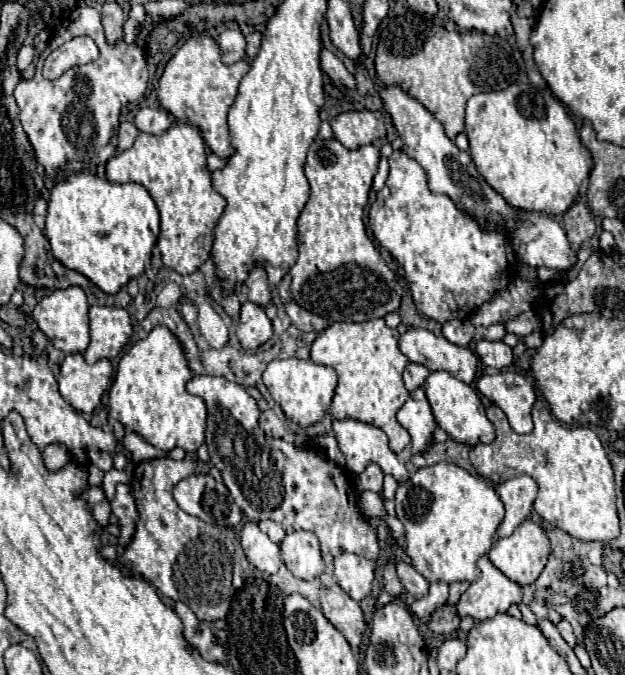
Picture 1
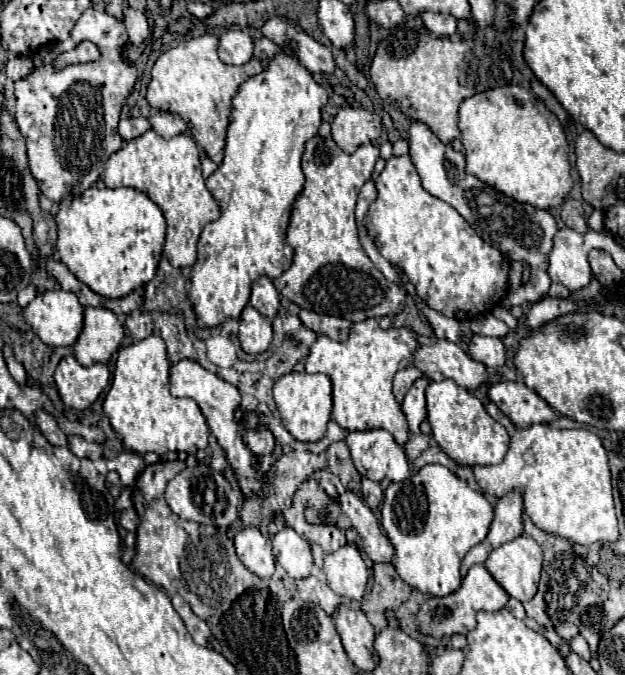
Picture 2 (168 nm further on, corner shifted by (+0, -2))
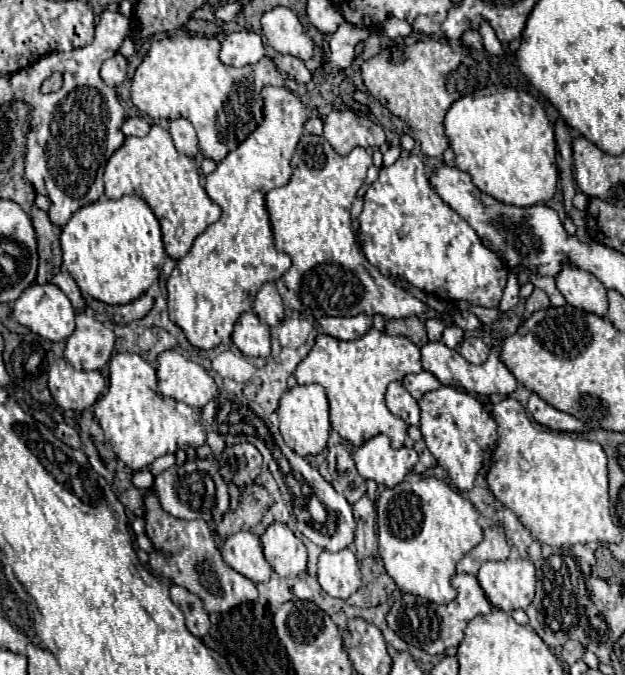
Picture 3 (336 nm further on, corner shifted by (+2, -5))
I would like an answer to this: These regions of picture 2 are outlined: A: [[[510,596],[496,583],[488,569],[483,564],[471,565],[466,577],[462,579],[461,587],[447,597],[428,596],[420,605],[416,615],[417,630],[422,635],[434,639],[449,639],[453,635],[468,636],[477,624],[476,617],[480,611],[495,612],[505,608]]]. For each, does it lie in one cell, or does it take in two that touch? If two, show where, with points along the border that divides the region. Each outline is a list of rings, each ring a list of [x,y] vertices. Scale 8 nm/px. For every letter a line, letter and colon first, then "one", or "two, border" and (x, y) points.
A: one

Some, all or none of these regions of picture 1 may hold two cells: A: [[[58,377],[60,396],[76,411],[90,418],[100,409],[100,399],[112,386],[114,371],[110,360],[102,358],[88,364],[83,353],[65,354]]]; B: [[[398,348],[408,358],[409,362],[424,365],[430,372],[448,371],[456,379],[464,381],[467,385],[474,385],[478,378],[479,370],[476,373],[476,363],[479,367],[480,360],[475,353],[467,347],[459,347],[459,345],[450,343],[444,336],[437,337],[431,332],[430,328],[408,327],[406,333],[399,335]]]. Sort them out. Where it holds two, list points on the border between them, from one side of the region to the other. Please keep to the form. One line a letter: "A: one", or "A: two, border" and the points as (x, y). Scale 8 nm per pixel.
A: one
B: one

